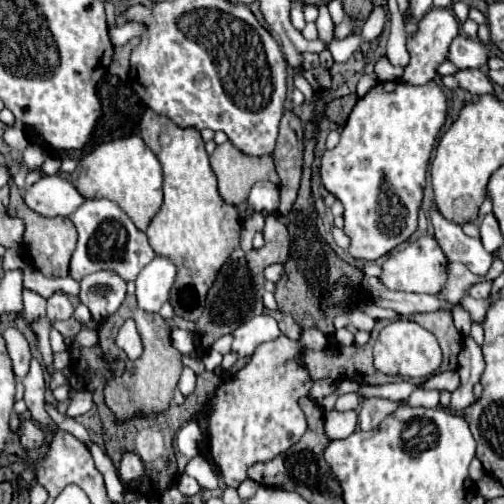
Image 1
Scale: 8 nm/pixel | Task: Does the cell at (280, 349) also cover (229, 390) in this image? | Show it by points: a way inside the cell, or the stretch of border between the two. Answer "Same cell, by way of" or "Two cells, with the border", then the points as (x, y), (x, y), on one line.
Same cell, by way of (240, 383)

